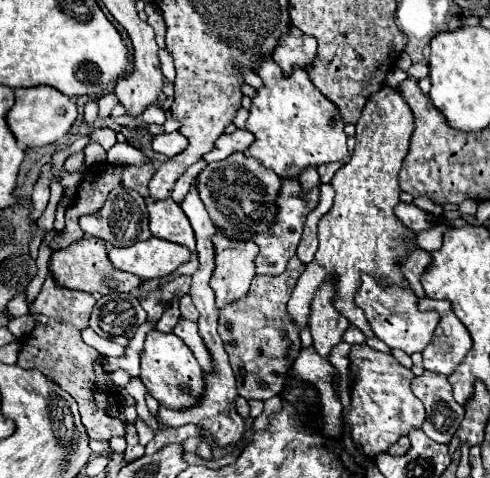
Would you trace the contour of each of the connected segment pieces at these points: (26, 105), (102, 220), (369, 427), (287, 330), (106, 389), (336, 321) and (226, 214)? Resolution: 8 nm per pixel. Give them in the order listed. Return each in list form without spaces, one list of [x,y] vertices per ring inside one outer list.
[[[38,85],[32,89],[16,89],[14,97],[16,97],[14,107],[6,113],[6,123],[14,133],[16,141],[24,147],[44,147],[58,141],[70,131],[70,127],[76,121],[78,113],[74,101],[48,85]]]
[[[114,189],[108,195],[104,207],[96,215],[88,215],[88,217],[80,219],[80,227],[84,233],[98,237],[98,239],[104,239],[112,247],[130,247],[138,241],[146,241],[152,237],[152,233],[148,229],[146,201],[140,193],[136,193],[132,189]]]
[[[352,345],[348,359],[352,371],[350,411],[346,415],[342,413],[342,419],[346,419],[350,427],[350,437],[356,443],[358,453],[364,455],[366,461],[374,461],[376,455],[386,453],[400,437],[422,427],[426,419],[424,405],[410,391],[414,373],[392,359],[392,355],[374,351],[368,345]]]
[[[292,257],[282,275],[256,275],[250,291],[244,299],[220,309],[220,337],[228,351],[232,371],[236,375],[238,395],[244,399],[266,401],[282,391],[284,377],[294,357],[300,351],[300,337],[296,337],[296,325],[288,319],[286,303],[290,293],[304,271],[304,263]]]
[[[46,275],[46,281],[42,285],[42,291],[38,297],[30,303],[32,313],[44,313],[48,317],[46,325],[38,325],[24,341],[18,365],[20,367],[34,367],[30,363],[42,363],[36,365],[48,379],[56,381],[66,393],[70,393],[76,403],[78,411],[82,417],[82,425],[88,431],[92,439],[104,439],[110,441],[114,435],[124,435],[124,425],[108,415],[108,399],[112,395],[112,383],[110,383],[110,373],[104,371],[102,367],[102,355],[88,347],[80,339],[80,329],[88,327],[88,319],[92,313],[96,299],[90,293],[84,291],[72,291],[60,287],[52,275]]]
[[[324,283],[320,291],[316,291],[312,299],[312,315],[310,315],[310,333],[314,339],[314,347],[318,355],[328,357],[330,349],[342,341],[344,331],[350,327],[348,319],[332,307],[332,287]]]
[[[234,153],[228,159],[210,163],[200,175],[198,175],[198,191],[200,191],[200,199],[206,205],[210,219],[232,239],[252,239],[252,235],[260,229],[270,229],[274,217],[276,217],[276,197],[278,197],[278,189],[280,189],[280,177],[272,171],[268,171],[266,167],[262,167],[262,163],[258,159],[248,159],[244,157],[244,153]]]

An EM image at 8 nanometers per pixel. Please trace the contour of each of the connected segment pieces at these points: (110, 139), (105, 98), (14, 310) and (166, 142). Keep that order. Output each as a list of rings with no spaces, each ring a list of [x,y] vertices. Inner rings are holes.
[[[95,128],[92,133],[90,133],[90,141],[96,141],[100,143],[102,147],[108,151],[114,146],[114,143],[117,143],[116,131],[108,128]]]
[[[106,93],[106,95],[102,95],[102,97],[98,99],[98,105],[100,105],[100,117],[102,117],[102,119],[108,119],[112,107],[118,105],[118,99],[116,99],[114,93]]]
[[[20,293],[20,295],[16,295],[16,297],[12,297],[10,301],[8,301],[8,313],[12,315],[12,317],[18,317],[18,315],[24,315],[24,313],[28,313],[28,299],[26,299],[26,293]]]
[[[174,131],[174,133],[162,133],[162,135],[158,135],[158,137],[152,139],[152,149],[156,153],[166,155],[166,157],[174,157],[180,151],[184,151],[186,147],[188,147],[188,139],[182,133],[178,133],[178,131]]]

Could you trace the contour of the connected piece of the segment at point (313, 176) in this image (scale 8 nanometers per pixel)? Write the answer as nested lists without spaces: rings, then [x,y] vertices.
[[[308,167],[308,171],[304,171],[304,175],[300,175],[300,185],[302,185],[302,189],[304,191],[308,191],[308,189],[312,189],[312,187],[316,187],[318,183],[320,183],[320,177],[318,177],[318,171],[316,171],[316,167]]]

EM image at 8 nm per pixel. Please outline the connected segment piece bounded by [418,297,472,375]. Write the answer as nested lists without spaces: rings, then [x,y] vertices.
[[[424,297],[418,301],[418,307],[422,311],[438,311],[442,317],[436,327],[436,335],[422,351],[424,369],[450,375],[472,347],[468,329],[452,313],[452,307],[448,301],[436,301],[436,299]]]

